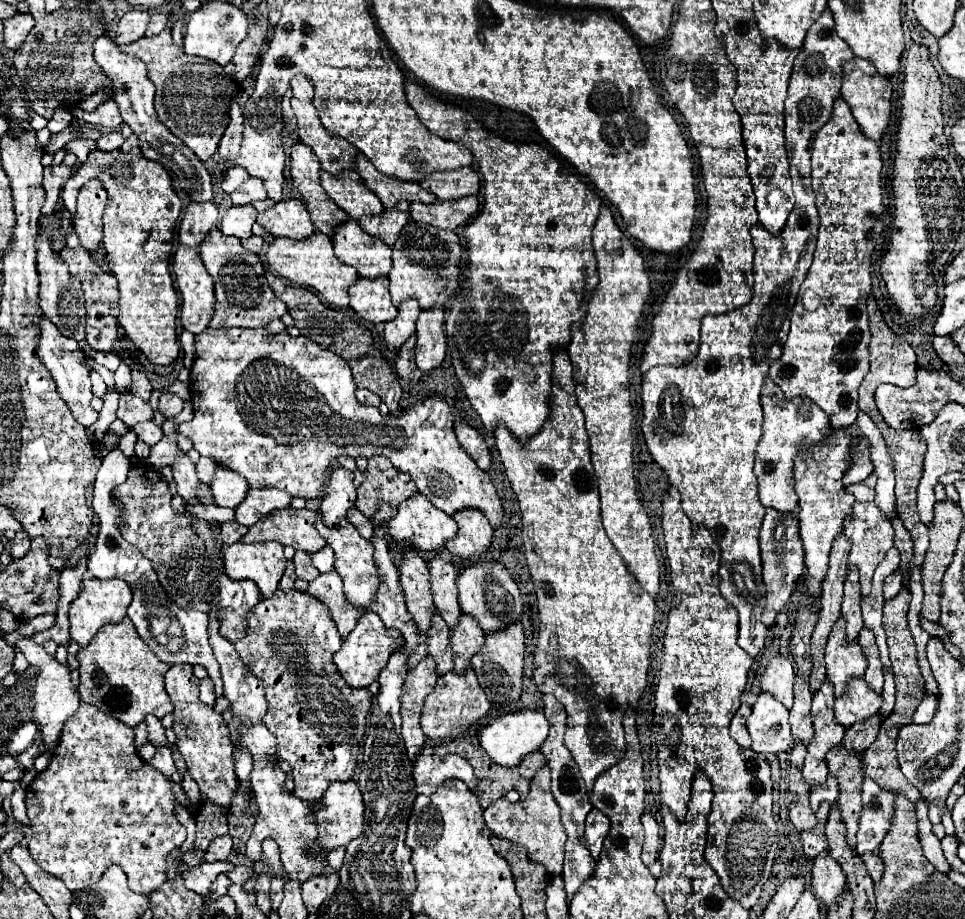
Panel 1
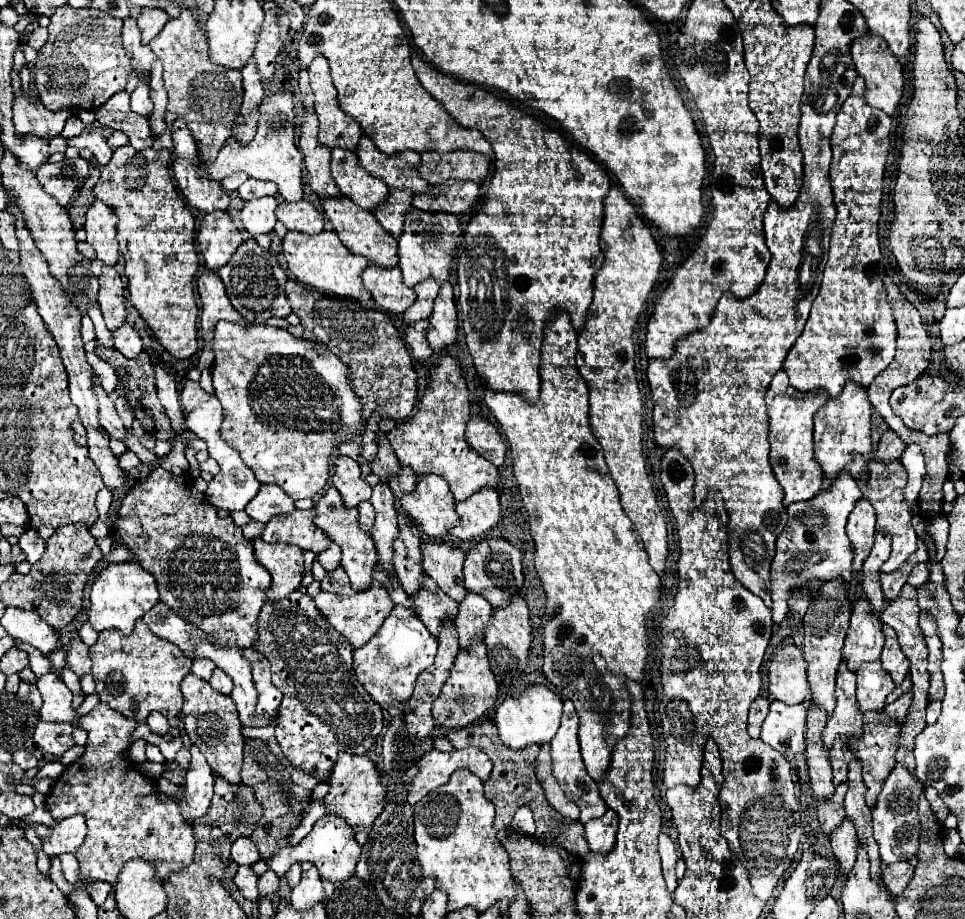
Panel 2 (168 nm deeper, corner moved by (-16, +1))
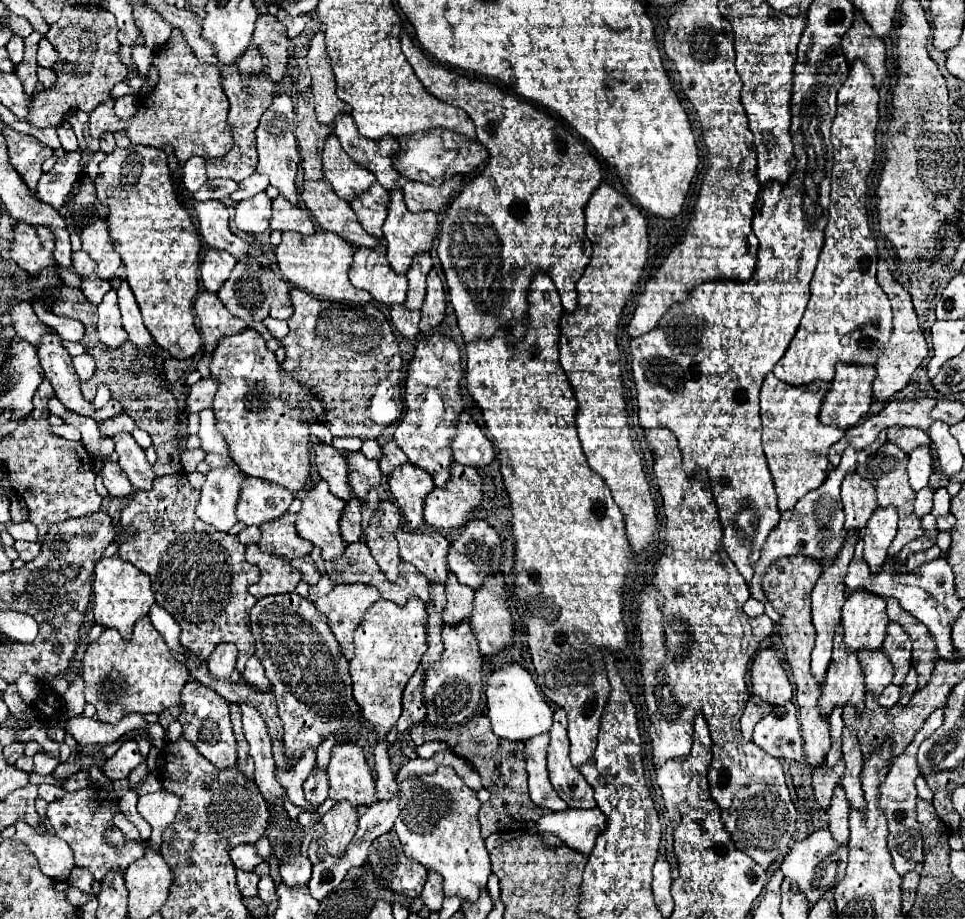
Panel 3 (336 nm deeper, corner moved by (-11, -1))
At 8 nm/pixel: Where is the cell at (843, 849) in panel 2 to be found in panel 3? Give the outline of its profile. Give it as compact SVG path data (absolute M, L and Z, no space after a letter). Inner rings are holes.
M841 785L835 789L835 795L831 799L831 807L829 807L827 815L829 815L831 835L835 837L835 841L845 845L849 841L849 803L845 799Z

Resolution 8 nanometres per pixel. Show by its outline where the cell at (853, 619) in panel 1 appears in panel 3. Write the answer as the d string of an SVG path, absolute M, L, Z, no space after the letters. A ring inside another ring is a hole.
M893 507L875 509L863 531L863 541L865 541L863 557L871 573L877 573L885 563L887 547L895 539L895 533L897 533L897 511Z

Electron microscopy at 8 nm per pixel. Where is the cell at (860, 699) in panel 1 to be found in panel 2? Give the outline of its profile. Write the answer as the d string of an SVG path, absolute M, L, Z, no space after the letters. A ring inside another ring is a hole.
M880 661L862 663L856 671L858 675L858 705L862 711L876 711L884 707L886 695L894 689L894 681Z

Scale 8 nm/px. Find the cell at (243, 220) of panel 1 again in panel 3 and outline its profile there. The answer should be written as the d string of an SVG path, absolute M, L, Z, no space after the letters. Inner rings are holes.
M259 193L251 199L237 203L235 209L235 225L245 233L263 233L269 227L271 219L271 199L267 193Z

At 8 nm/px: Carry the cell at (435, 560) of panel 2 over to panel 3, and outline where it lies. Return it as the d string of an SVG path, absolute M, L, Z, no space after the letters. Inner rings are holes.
M435 529L427 531L403 531L395 533L399 541L401 559L413 563L419 573L431 583L447 583L447 549L451 543Z

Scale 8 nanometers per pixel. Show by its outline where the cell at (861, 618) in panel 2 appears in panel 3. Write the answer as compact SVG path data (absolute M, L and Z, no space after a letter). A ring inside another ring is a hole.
M853 591L843 605L841 625L847 651L879 651L889 625L885 599L869 591Z

